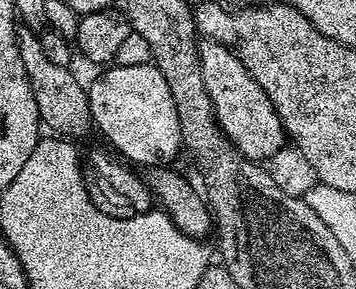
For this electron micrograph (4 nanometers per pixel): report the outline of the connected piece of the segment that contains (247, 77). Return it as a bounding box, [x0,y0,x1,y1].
[199,40,286,162]

